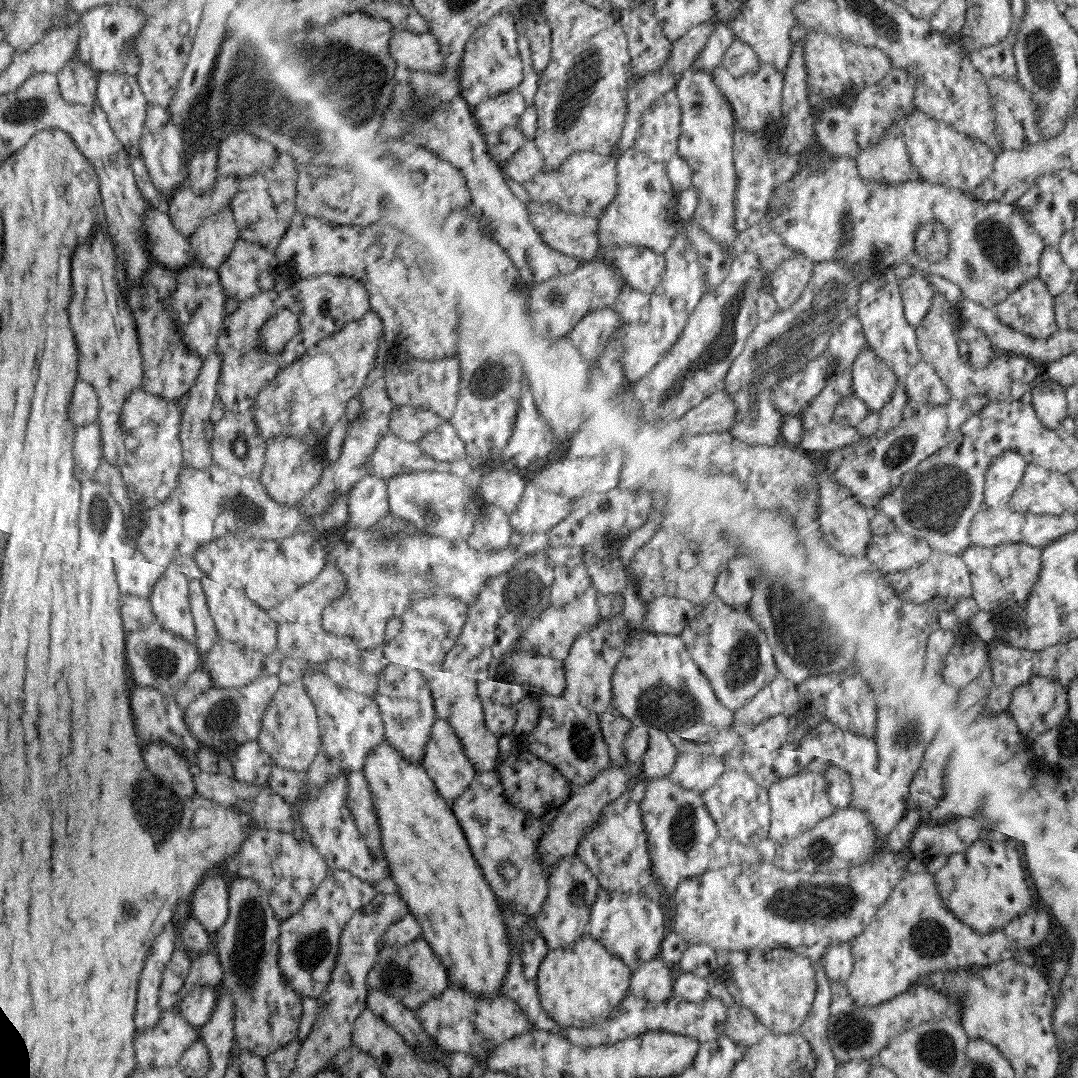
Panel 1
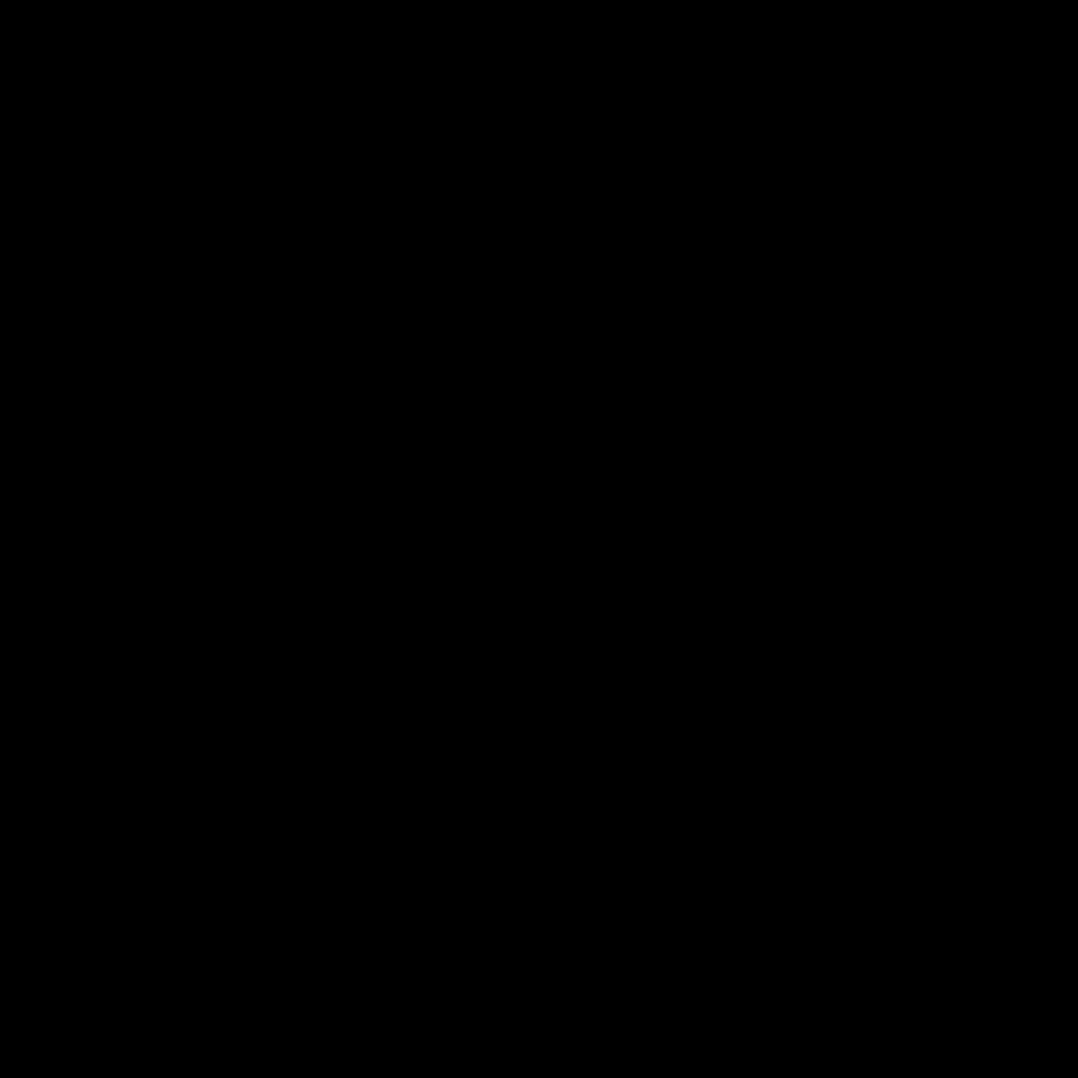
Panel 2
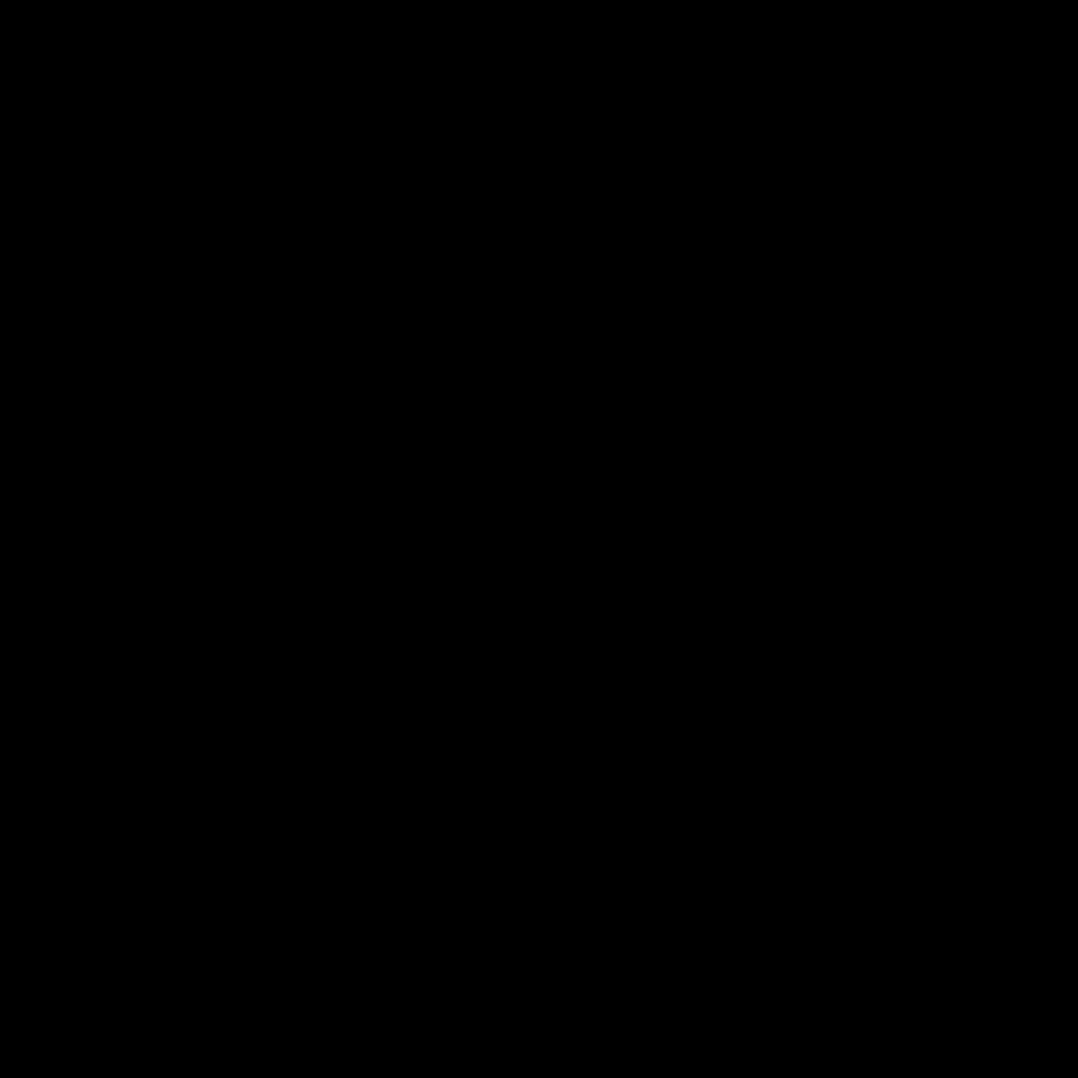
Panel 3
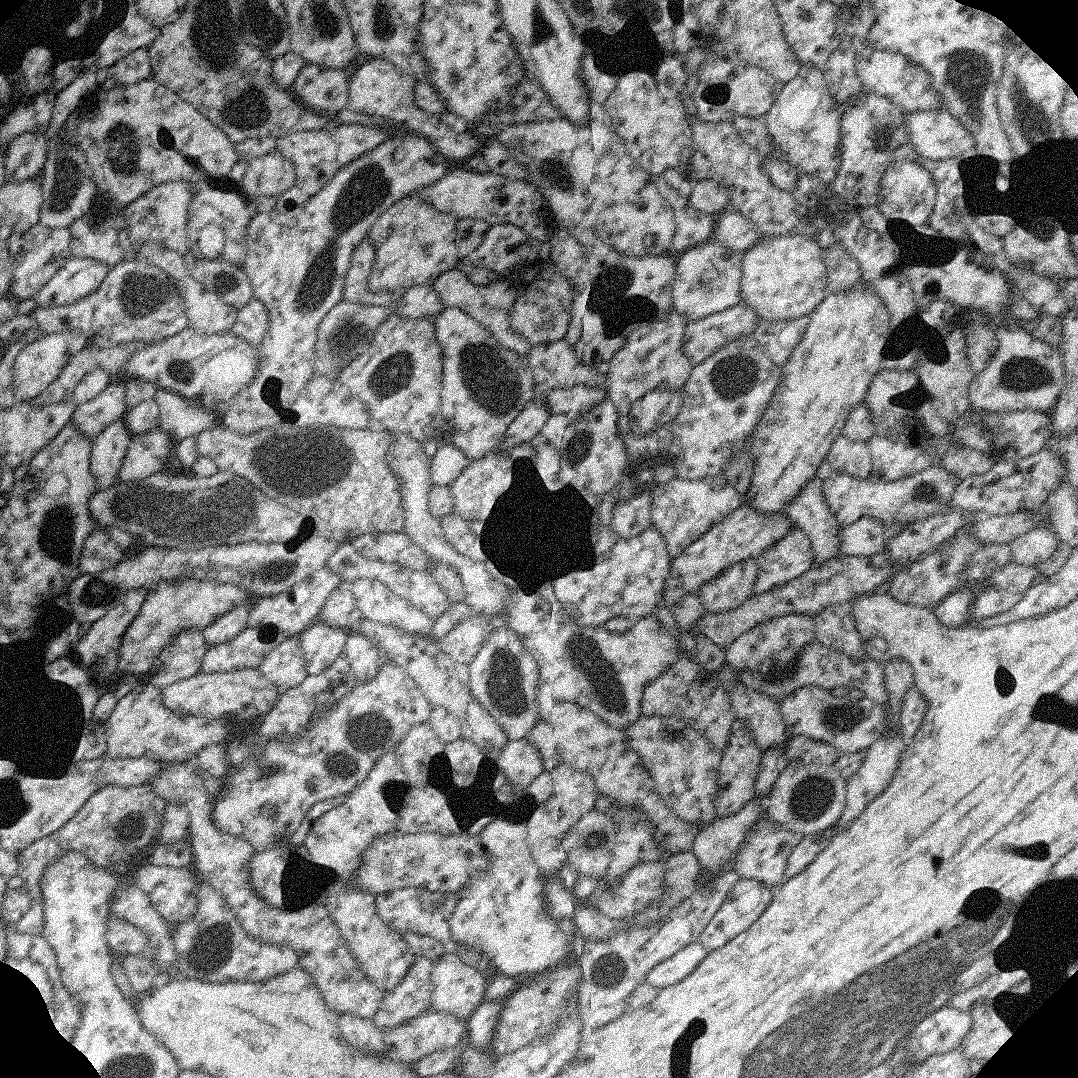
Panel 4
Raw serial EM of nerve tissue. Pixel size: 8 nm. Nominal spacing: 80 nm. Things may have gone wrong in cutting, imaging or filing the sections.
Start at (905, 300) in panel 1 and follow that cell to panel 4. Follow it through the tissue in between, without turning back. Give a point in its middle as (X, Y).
(19, 432)

